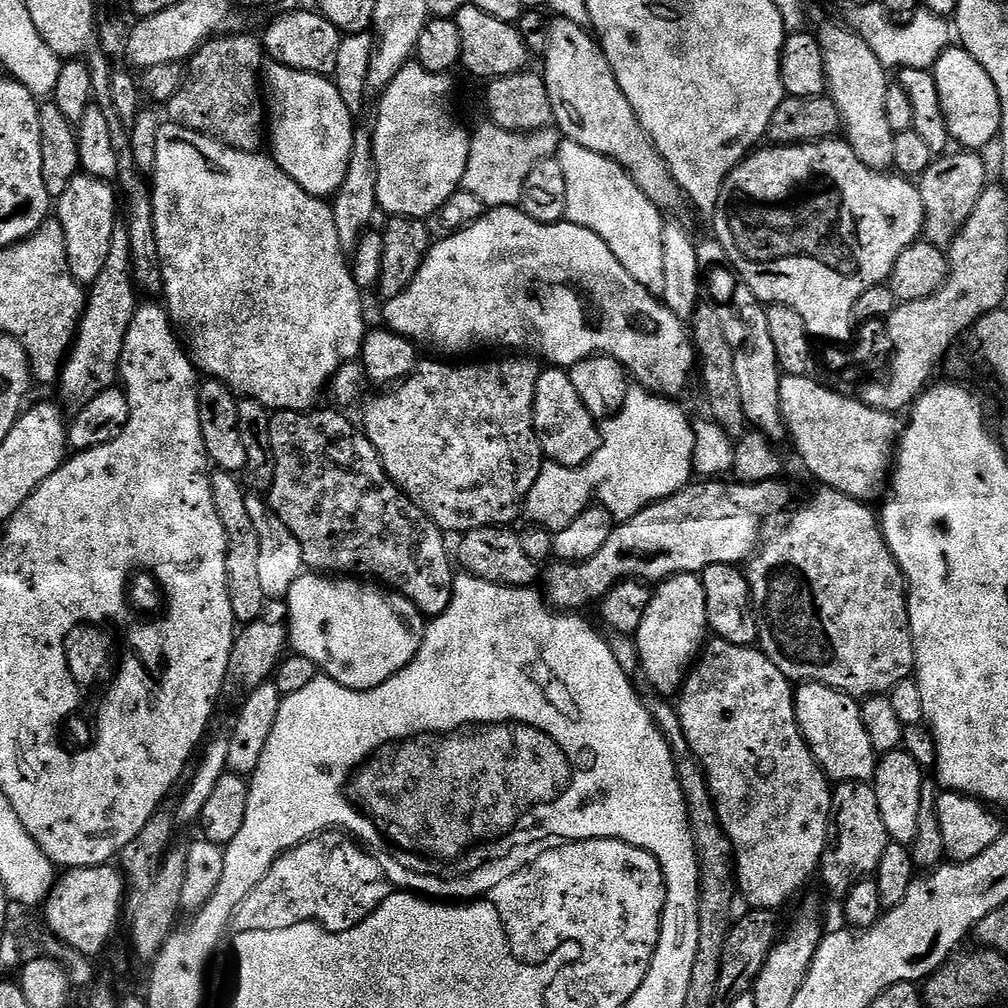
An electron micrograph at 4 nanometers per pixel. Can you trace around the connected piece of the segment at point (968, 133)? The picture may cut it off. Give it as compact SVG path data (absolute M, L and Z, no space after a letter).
M949 46L936 59L935 68L931 69L932 77L938 86L938 98L942 102L942 114L946 118L949 137L956 140L961 149L984 150L988 143L995 141L1000 134L1002 122L1002 102L998 90L982 70L982 66L965 48Z

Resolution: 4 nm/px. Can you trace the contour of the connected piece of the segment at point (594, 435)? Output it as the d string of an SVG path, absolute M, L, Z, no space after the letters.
M548 366L541 371L534 394L534 426L541 453L563 468L580 468L600 445L598 422L582 406L582 398L578 398L578 390L574 390L574 382L563 368Z

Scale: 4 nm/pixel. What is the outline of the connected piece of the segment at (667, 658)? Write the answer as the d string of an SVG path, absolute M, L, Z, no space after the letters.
M682 572L663 581L653 591L650 606L646 606L646 618L642 618L642 626L634 637L642 676L656 691L653 693L664 698L672 698L679 693L709 636L703 579L699 575Z

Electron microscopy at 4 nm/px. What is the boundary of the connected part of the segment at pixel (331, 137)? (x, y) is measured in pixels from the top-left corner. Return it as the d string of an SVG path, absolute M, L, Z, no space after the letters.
M269 59L262 68L262 92L270 113L270 155L276 165L290 174L290 178L294 178L294 182L298 182L298 186L302 186L308 195L321 198L335 196L346 178L346 166L350 162L356 132L352 128L354 116L347 109L333 81L326 76L287 68Z

